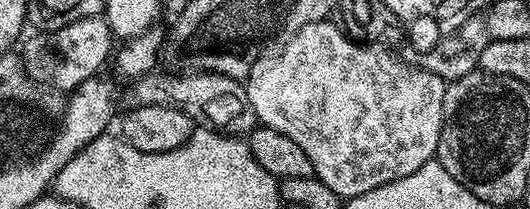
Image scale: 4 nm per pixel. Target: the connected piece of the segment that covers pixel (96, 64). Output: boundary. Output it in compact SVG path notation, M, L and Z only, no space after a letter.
M100 16L82 18L78 22L70 22L70 26L62 26L62 30L41 32L33 37L28 44L27 67L34 72L36 68L35 75L40 78L49 72L56 79L57 86L67 90L75 90L82 82L97 75L107 60L109 63L114 52L114 37L107 20Z

